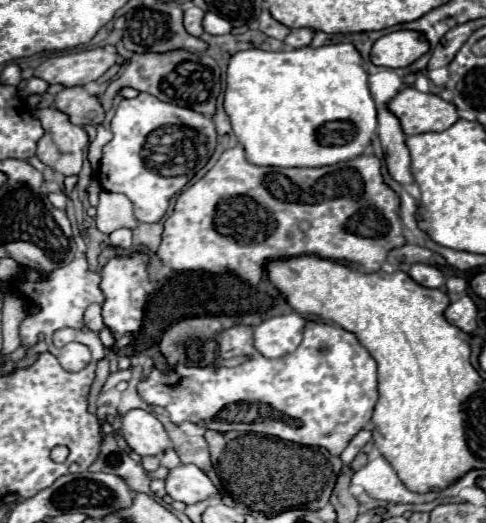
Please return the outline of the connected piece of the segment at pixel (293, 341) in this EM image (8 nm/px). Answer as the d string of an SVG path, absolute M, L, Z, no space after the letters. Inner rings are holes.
M289 307L265 318L258 327L254 327L256 351L268 359L294 351L298 343L302 343L304 323L304 317Z

